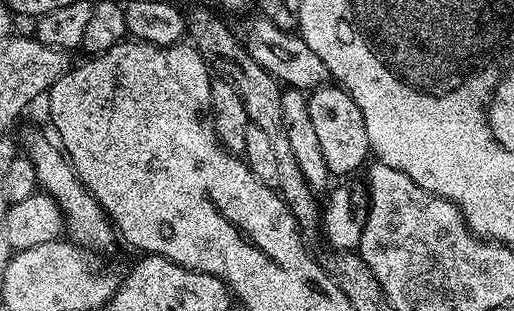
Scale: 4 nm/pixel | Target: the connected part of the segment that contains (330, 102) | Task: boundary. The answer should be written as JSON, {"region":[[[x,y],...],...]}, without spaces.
{"region":[[[338,86],[314,89],[308,95],[307,105],[309,106],[309,119],[313,121],[313,127],[321,145],[321,154],[325,154],[328,173],[335,175],[336,172],[337,175],[343,176],[339,178],[347,178],[350,177],[347,176],[350,172],[357,171],[359,167],[362,169],[373,152],[372,129],[369,127],[368,117],[367,120],[363,117],[364,109],[359,108],[357,102],[353,102],[351,95]]]}

